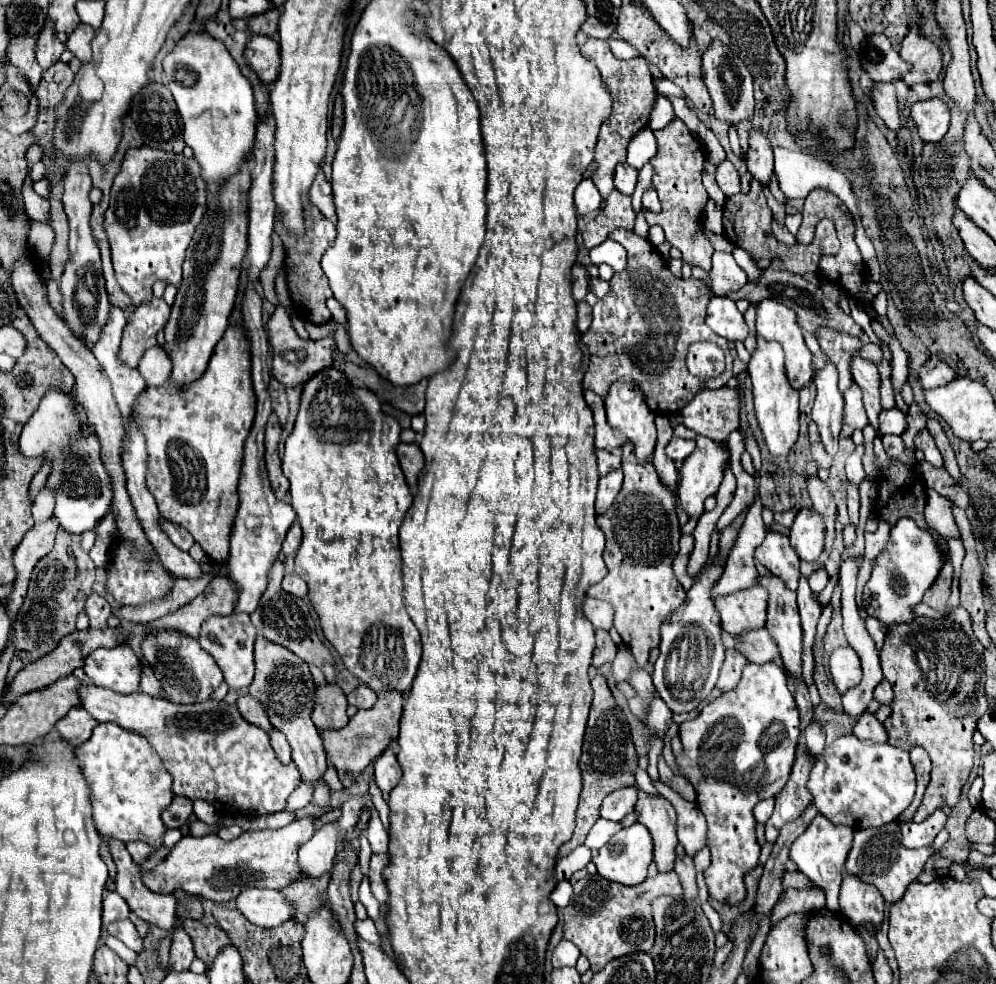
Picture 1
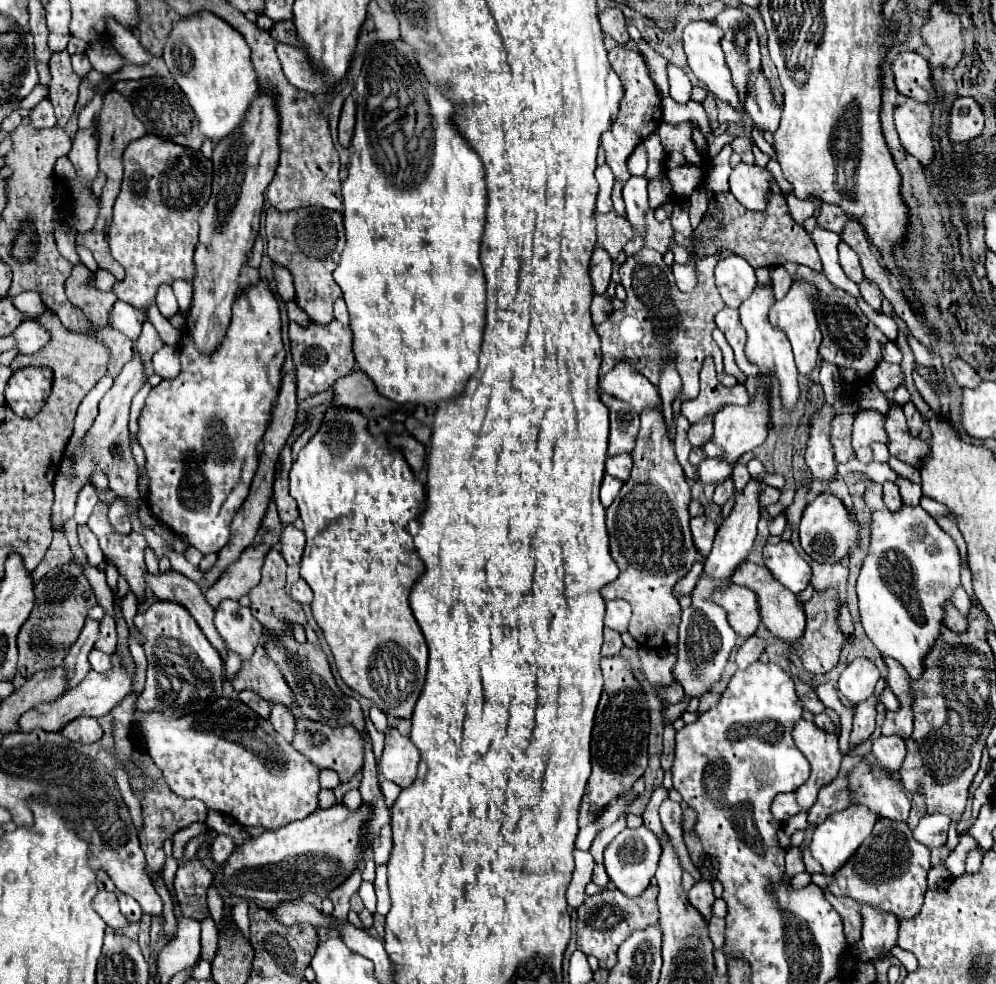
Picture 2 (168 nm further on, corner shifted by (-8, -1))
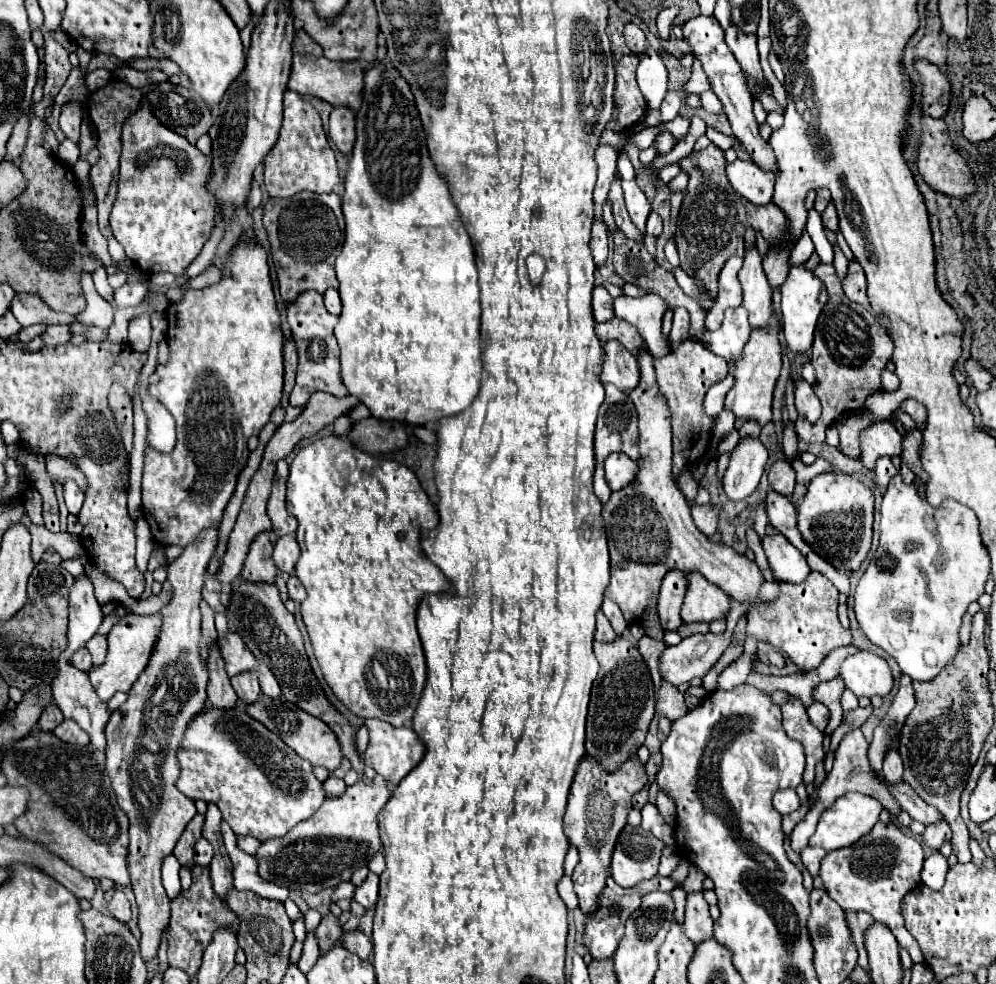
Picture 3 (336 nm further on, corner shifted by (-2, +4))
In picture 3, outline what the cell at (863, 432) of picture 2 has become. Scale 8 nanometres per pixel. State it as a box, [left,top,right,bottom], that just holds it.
[860,421,900,469]

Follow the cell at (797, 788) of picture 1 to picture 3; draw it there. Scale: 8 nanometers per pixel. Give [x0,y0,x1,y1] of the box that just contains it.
[782,697,824,785]

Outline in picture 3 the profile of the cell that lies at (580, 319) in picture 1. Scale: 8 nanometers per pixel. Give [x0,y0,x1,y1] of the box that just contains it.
[592,285,614,323]

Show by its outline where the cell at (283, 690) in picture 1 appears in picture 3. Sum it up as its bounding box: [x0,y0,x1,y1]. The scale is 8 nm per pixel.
[220,633,258,677]

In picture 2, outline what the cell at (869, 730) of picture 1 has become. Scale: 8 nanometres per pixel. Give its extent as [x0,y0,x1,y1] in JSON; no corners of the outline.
[872,736,906,772]

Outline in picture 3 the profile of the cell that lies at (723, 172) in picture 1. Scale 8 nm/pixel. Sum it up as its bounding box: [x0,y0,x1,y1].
[728,159,776,205]

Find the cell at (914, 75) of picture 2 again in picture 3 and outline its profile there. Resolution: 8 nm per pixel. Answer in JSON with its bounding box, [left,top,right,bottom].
[914,59,950,117]

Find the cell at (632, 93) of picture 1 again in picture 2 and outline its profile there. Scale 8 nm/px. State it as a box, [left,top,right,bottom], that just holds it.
[602,46,662,216]

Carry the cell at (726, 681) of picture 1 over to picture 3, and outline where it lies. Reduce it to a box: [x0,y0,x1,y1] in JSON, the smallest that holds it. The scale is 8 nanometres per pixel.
[746,571,850,671]

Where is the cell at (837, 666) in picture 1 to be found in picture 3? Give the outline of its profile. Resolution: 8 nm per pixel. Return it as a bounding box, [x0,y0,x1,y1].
[840,651,892,697]

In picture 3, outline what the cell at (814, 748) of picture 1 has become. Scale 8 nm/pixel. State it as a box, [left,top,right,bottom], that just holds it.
[808,703,830,731]

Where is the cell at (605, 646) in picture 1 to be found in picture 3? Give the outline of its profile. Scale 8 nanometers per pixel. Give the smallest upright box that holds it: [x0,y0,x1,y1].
[594,611,618,643]

